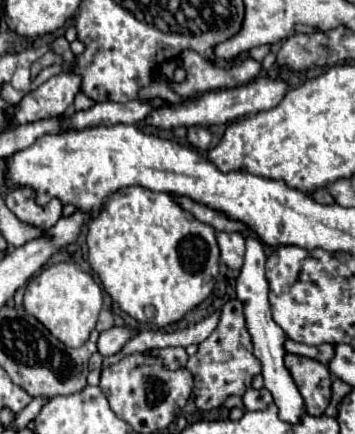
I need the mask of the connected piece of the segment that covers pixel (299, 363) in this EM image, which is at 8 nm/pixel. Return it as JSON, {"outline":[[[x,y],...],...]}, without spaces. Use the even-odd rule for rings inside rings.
{"outline":[[[285,356],[285,368],[291,372],[295,384],[305,402],[305,410],[311,416],[321,416],[331,400],[331,372],[325,364],[303,358],[303,356]]]}

